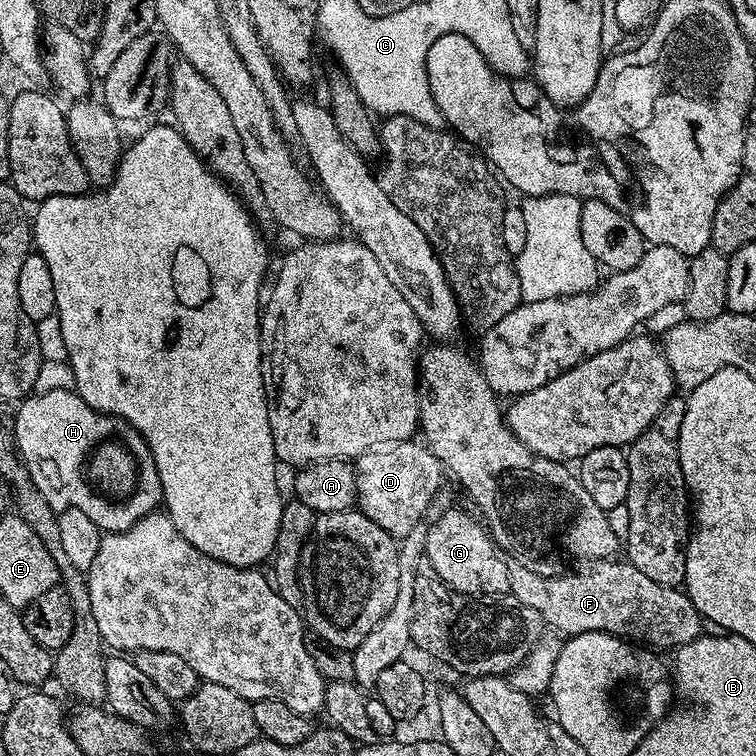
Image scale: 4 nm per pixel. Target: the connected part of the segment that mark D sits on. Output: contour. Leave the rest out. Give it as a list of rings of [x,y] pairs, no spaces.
[[[401,442],[383,450],[369,450],[355,457],[354,467],[359,511],[393,538],[409,536],[416,529],[440,488],[441,462],[420,442]]]

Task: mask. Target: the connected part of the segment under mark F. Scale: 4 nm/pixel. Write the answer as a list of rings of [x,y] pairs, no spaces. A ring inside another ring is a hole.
[[[513,563],[508,570],[508,592],[515,603],[530,606],[549,629],[557,628],[565,637],[608,632],[656,650],[675,650],[702,634],[701,614],[690,602],[688,593],[679,587],[667,588],[651,581],[633,564],[614,565],[612,580],[604,576],[572,575],[542,576]]]

